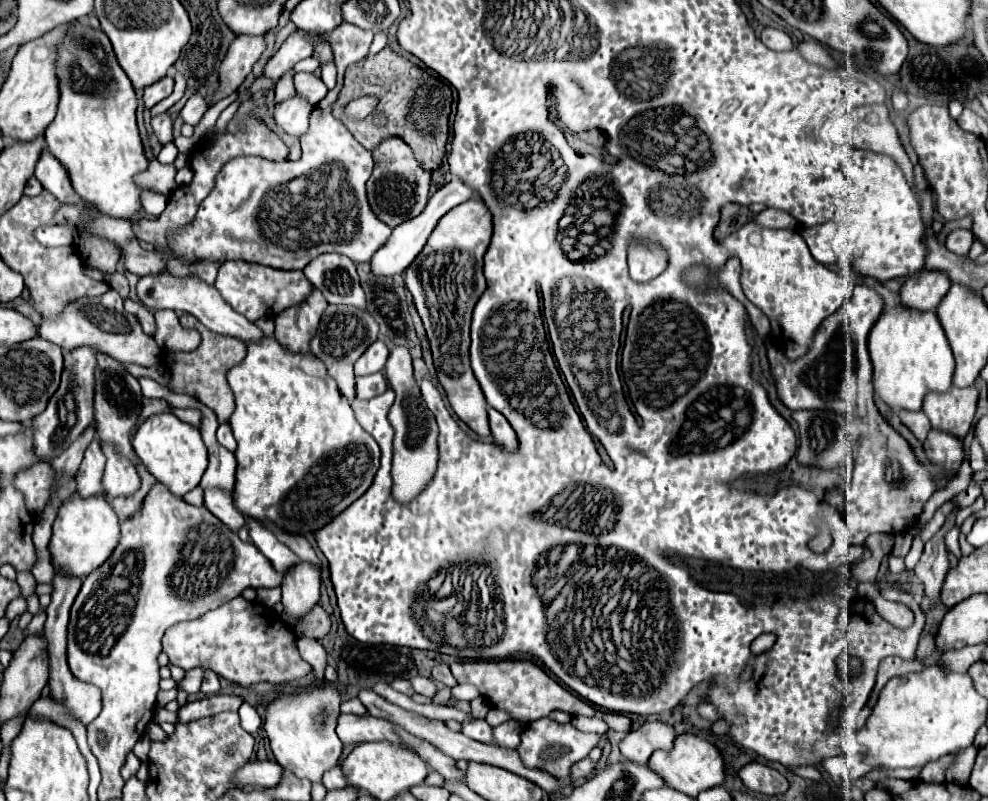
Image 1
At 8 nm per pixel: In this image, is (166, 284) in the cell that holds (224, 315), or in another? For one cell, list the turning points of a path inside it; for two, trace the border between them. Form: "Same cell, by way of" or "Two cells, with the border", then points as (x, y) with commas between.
Same cell, by way of (194, 301)

